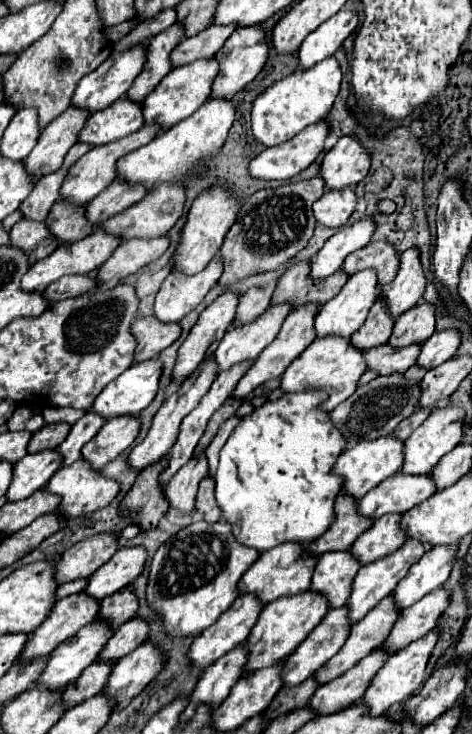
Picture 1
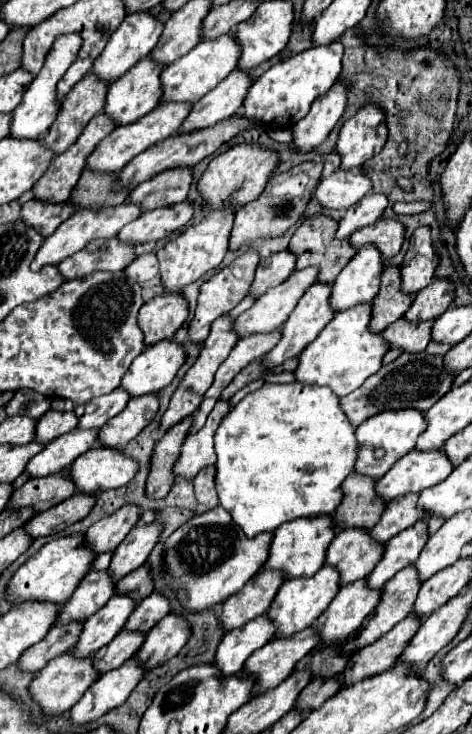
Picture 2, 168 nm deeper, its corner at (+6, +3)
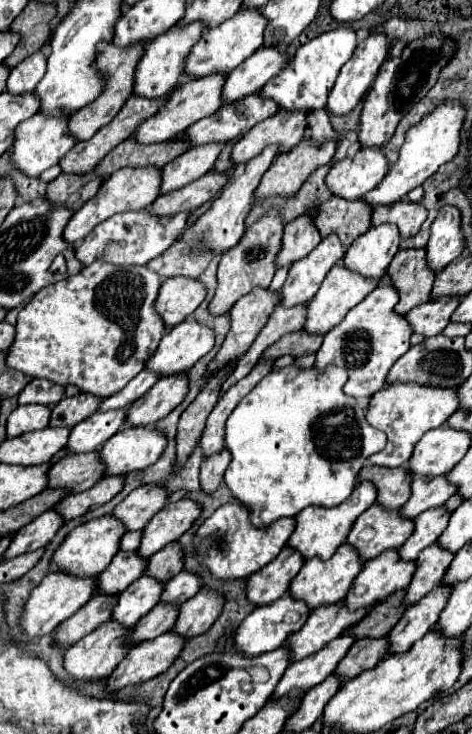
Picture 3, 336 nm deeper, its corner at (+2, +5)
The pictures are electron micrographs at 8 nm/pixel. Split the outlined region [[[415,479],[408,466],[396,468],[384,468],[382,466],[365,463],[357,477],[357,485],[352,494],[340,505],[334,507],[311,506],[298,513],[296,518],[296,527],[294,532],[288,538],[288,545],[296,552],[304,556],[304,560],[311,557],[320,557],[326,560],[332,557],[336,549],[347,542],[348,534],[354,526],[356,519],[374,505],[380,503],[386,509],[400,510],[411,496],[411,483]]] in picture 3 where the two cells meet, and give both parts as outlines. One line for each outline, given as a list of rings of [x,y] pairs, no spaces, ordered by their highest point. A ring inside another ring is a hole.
[[[365,463],[357,477],[357,482],[360,480],[368,480],[371,484],[377,487],[376,502],[383,505],[386,509],[400,510],[411,496],[411,483],[415,479],[415,474],[412,474],[408,466],[400,466],[396,468],[384,468],[382,466]]]
[[[360,480],[357,482],[356,488],[352,494],[344,500],[340,505],[334,507],[317,507],[311,506],[303,509],[303,512],[298,513],[296,518],[296,527],[294,532],[288,538],[288,545],[295,549],[296,552],[304,556],[304,560],[311,559],[311,557],[320,557],[326,560],[332,557],[336,549],[347,542],[348,534],[354,526],[356,519],[374,505],[377,499],[377,487],[371,484],[368,480]]]

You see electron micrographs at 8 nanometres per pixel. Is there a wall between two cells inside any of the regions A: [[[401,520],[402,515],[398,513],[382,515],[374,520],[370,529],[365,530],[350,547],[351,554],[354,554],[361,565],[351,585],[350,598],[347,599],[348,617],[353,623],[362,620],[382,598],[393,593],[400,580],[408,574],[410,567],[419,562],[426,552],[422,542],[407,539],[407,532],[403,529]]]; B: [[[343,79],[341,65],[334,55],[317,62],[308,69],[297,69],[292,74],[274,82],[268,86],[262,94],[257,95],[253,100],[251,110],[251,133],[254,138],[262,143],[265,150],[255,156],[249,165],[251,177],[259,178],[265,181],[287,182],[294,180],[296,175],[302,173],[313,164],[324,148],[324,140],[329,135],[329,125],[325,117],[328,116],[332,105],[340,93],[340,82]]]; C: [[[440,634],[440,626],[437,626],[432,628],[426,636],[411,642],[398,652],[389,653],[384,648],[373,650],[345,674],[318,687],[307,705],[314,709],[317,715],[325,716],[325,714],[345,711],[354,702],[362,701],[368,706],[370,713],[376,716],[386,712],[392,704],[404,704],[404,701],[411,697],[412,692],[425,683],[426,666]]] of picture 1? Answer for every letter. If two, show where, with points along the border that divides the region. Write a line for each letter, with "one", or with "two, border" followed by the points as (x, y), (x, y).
A: two, border (407, 539), (392, 553), (388, 553), (377, 560), (361, 566)
B: two, border (324, 119), (306, 126), (289, 139), (265, 147)
C: two, border (391, 653), (387, 657), (385, 664), (371, 679), (371, 682), (360, 698), (361, 700)

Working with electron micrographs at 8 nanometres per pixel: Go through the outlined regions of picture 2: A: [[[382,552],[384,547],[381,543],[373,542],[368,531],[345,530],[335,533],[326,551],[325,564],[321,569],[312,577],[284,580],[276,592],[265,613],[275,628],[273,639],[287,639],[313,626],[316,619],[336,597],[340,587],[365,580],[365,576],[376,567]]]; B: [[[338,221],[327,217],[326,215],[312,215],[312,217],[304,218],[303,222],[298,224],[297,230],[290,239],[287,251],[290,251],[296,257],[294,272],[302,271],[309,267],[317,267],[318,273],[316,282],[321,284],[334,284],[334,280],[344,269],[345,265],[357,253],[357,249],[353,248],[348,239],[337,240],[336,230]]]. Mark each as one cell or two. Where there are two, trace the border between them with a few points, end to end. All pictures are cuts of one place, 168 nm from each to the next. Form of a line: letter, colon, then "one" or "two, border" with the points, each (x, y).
A: two, border (324, 564), (327, 564), (336, 572), (340, 586)
B: one

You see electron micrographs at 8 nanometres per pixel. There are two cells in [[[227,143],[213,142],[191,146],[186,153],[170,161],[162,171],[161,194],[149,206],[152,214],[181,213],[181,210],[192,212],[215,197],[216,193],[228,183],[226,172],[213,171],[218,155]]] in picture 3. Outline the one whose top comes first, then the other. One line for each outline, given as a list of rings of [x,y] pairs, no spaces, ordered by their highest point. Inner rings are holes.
[[[213,142],[191,146],[186,153],[167,163],[162,171],[161,194],[183,187],[212,170],[226,144]]]
[[[210,170],[183,187],[158,195],[149,206],[149,210],[152,214],[181,213],[181,210],[192,212],[212,200],[226,183],[228,183],[226,172],[216,173]]]

